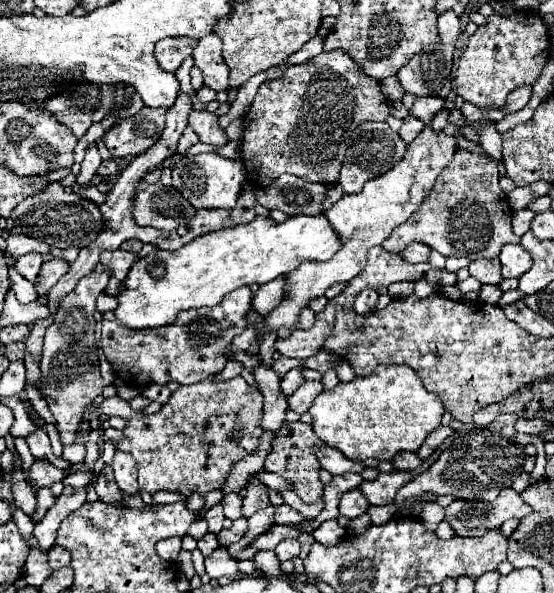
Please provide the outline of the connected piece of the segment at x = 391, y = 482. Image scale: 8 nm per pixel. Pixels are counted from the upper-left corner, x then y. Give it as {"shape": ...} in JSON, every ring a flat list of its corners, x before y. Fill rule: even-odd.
{"shape":[[394,471,394,473,380,473,374,481,364,481,360,491,366,495,370,505,390,505,396,499,396,493,402,485,412,481,412,473]]}

